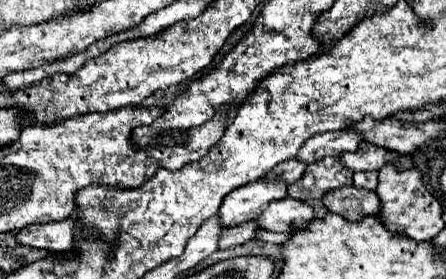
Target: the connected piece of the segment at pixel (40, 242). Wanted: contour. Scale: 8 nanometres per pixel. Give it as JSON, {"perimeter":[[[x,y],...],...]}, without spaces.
{"perimeter":[[[68,217],[58,223],[34,223],[16,233],[16,243],[28,245],[34,249],[66,251],[74,243],[74,227],[78,223],[74,217]]]}

